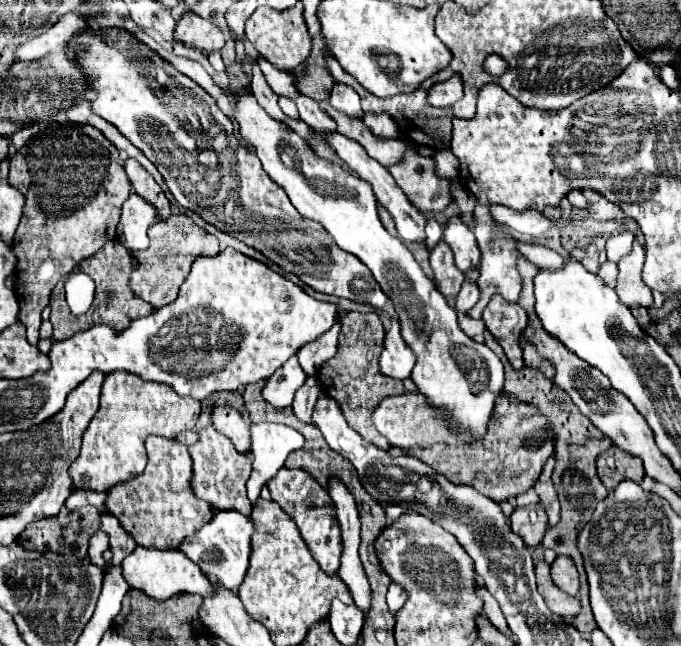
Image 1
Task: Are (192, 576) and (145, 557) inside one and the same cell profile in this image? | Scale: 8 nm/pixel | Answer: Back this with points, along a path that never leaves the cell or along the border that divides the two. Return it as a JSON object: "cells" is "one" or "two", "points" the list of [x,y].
{"cells":"one","points":[[168,574]]}

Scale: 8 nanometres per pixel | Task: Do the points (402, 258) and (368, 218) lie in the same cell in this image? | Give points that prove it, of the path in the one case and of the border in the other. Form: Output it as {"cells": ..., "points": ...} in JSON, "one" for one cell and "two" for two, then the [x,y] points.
{"cells":"one","points":[[383,239]]}

